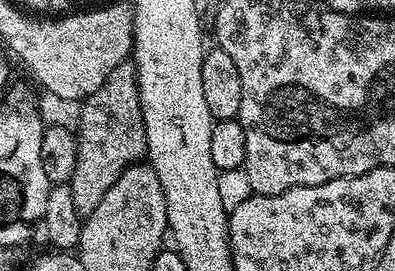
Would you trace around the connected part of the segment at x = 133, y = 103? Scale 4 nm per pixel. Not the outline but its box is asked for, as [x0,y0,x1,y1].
[67,61,148,217]

